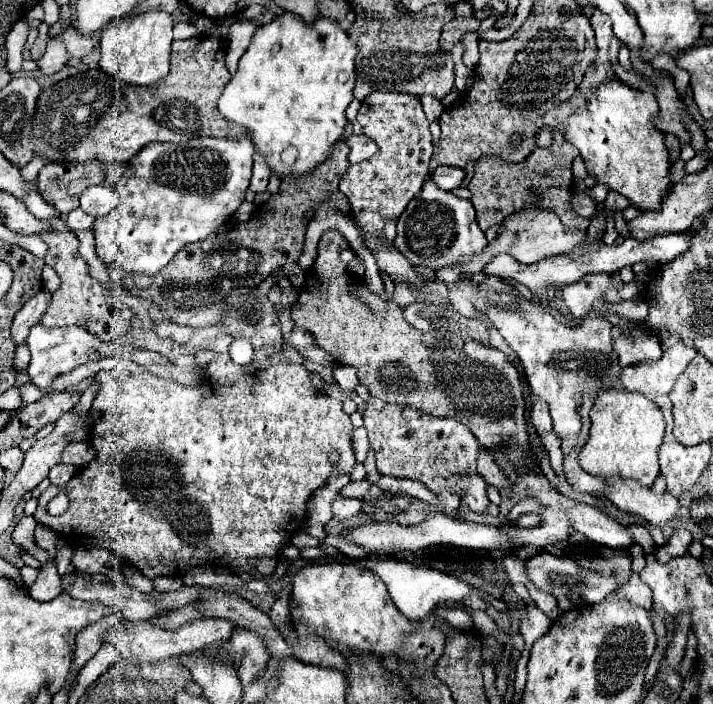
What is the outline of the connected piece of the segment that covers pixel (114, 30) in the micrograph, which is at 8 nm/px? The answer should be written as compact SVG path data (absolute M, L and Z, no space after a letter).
M149 11L137 17L113 19L101 31L101 61L99 67L129 85L153 85L169 75L173 19L165 11Z

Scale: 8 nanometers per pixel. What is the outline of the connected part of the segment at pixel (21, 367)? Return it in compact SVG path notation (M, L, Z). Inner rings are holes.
M19 345L17 351L15 351L15 369L19 373L23 373L27 369L27 363L29 363L29 353L27 353L27 345Z

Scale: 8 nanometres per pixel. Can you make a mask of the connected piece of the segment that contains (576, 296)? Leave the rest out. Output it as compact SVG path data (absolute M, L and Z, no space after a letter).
M607 273L585 275L581 281L563 287L563 301L573 313L573 317L585 317L591 311L593 301L603 297L609 285L611 285L611 277Z

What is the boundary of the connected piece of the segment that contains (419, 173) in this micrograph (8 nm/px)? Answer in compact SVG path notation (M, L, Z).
M371 91L361 103L357 121L363 127L363 133L377 143L379 151L371 159L351 165L347 169L347 173L341 177L339 189L349 197L351 213L355 217L355 221L359 223L359 227L365 231L365 235L377 237L377 235L381 235L383 227L391 219L397 219L405 211L407 203L421 191L421 187L429 175L429 159L433 153L431 131L429 131L429 121L421 107L421 99L417 95L401 93L401 91Z

